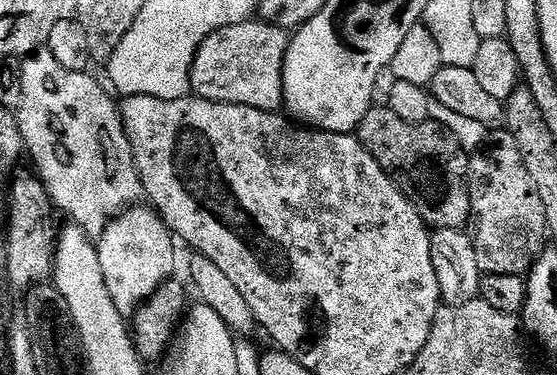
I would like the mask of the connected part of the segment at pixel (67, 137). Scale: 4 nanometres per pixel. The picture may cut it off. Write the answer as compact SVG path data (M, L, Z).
M39 49L25 56L20 66L22 104L16 110L29 158L31 155L38 162L41 178L51 198L56 200L61 210L63 207L74 218L71 220L77 226L85 228L88 233L105 232L123 211L135 206L141 200L138 198L144 195L144 176L126 135L115 96L105 86L102 88L93 79L93 74L64 69L64 65L60 65L48 49Z

